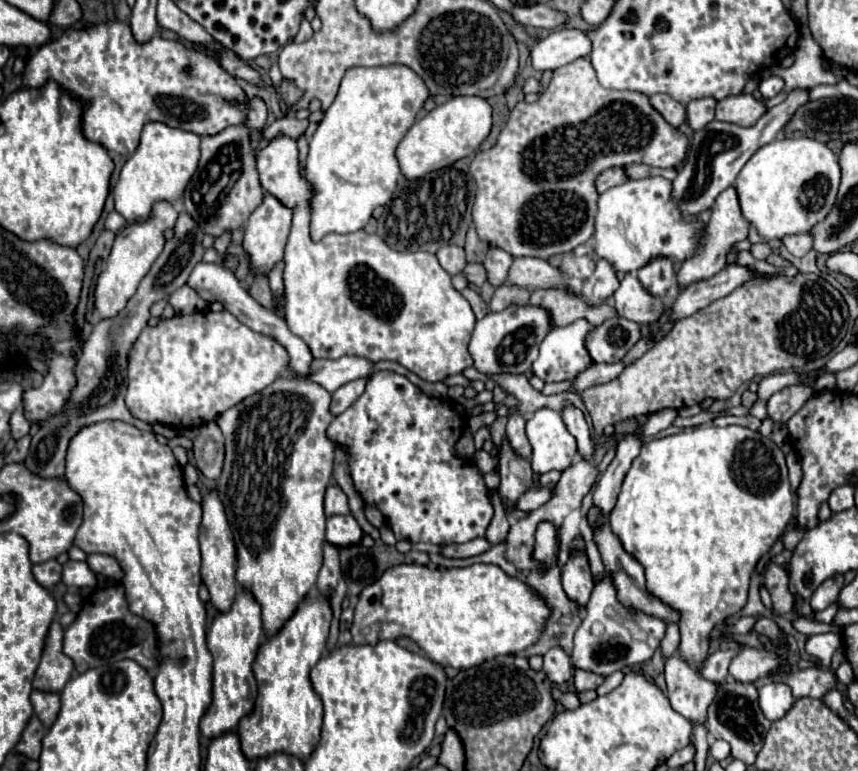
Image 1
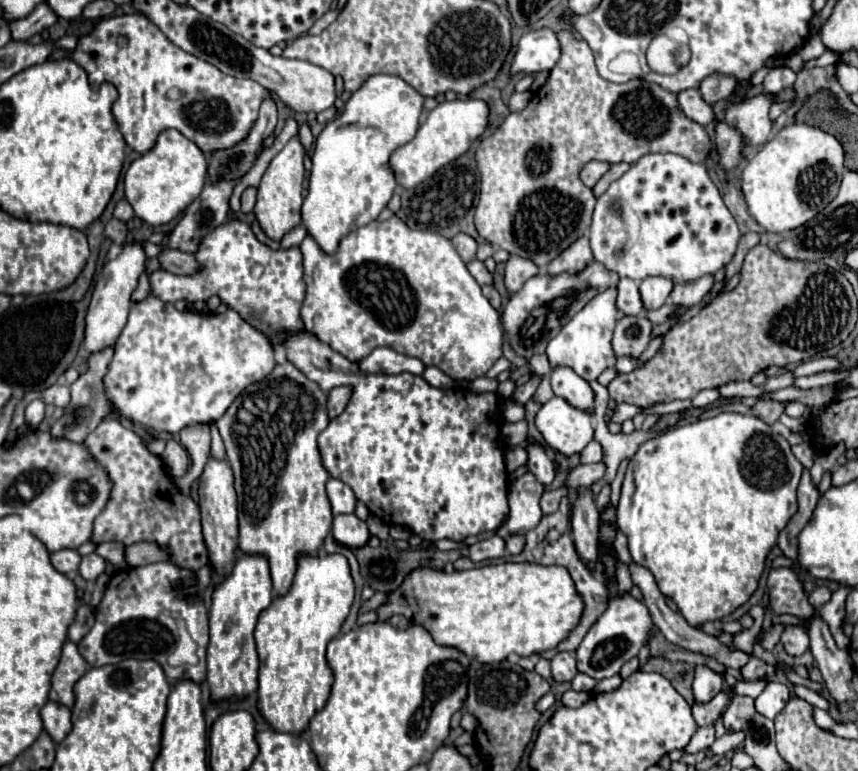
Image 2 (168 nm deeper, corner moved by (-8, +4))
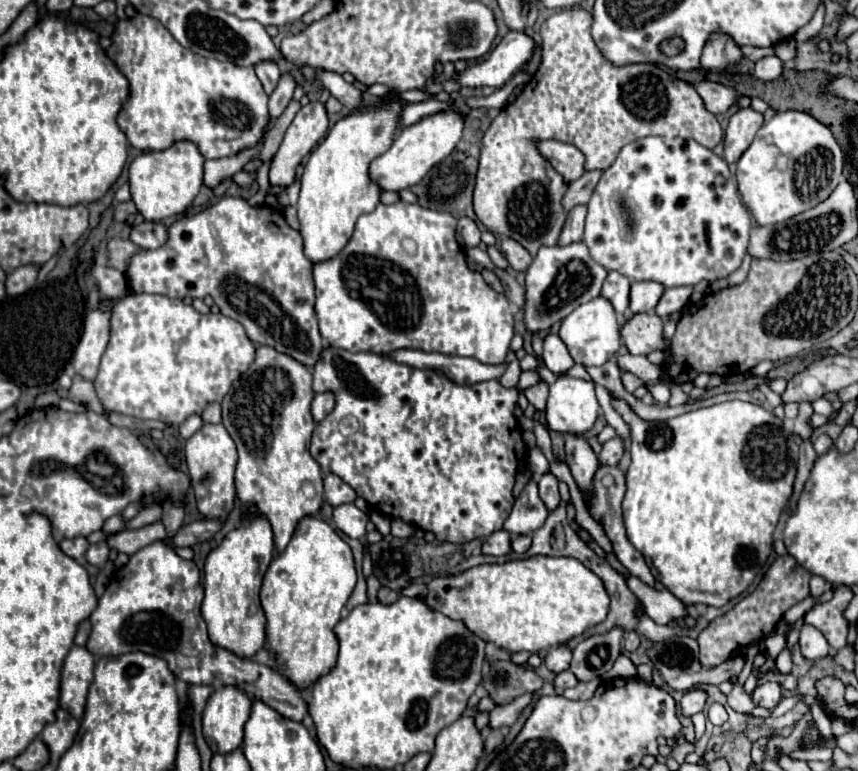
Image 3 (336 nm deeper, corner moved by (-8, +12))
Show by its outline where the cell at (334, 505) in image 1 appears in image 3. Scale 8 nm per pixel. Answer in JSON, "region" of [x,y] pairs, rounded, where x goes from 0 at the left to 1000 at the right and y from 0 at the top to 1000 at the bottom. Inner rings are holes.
{"region":[[[380,616],[378,619],[378,645],[387,658],[401,655],[401,652],[413,652],[415,650],[415,637],[401,626],[394,616]]]}

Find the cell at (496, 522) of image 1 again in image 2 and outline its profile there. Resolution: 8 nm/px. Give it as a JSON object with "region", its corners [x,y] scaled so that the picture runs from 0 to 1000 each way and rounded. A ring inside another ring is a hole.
{"region":[[[601,691],[601,694],[594,694],[592,699],[590,699],[590,715],[592,717],[606,717],[608,715],[608,709],[611,709],[611,694],[608,691]]]}

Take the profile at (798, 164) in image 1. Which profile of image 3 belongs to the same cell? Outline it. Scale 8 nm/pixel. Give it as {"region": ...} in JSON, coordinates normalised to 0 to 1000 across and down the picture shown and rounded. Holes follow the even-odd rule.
{"region":[[[914,144],[883,167],[876,188],[860,209],[858,232],[883,292],[902,292],[958,263],[979,237],[981,217],[981,196],[963,162],[942,147]]]}

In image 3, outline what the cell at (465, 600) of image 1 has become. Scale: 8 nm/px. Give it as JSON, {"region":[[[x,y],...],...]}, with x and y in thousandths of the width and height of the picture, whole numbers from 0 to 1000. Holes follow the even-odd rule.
{"region":[[[636,720],[585,733],[557,733],[536,746],[503,751],[494,780],[508,792],[541,805],[564,831],[573,831],[597,847],[627,847],[657,837],[685,813],[702,808],[711,790],[711,772],[704,767],[699,748],[674,725]]]}

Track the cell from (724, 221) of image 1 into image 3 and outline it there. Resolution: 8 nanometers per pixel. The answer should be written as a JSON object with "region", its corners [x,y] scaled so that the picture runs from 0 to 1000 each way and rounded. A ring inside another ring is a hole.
{"region":[[[786,372],[786,375],[776,375],[769,393],[765,396],[762,406],[767,411],[779,411],[783,406],[790,406],[802,390],[804,390],[804,383],[807,383],[807,372]]]}

